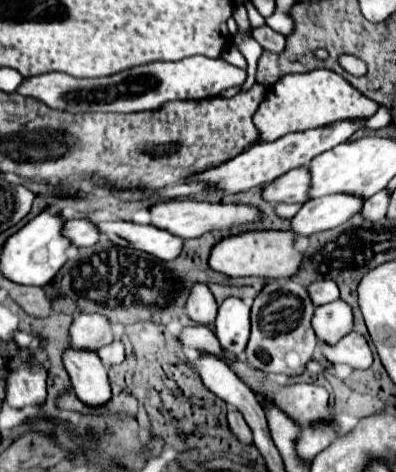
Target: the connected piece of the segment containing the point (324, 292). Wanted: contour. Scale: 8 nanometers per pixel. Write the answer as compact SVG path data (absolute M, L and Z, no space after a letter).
M315 281L307 287L307 293L309 293L315 307L339 299L339 289L333 281Z

